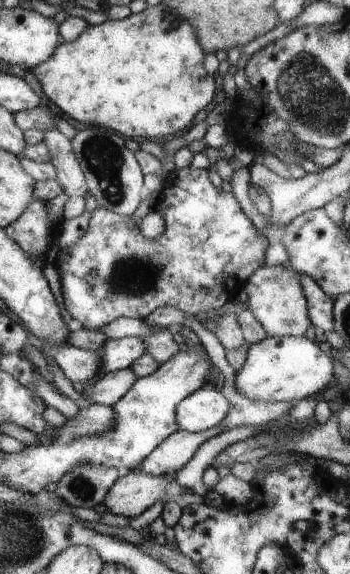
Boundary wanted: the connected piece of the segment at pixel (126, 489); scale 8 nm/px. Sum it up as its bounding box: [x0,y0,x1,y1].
[102,470,205,519]

